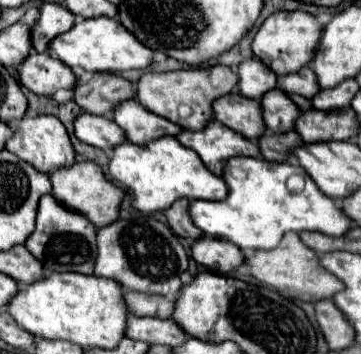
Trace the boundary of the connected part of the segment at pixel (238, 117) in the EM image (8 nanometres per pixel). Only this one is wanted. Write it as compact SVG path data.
M230 93L214 101L214 119L226 127L242 133L244 137L256 141L264 133L264 119L260 117L260 101L242 97L240 93Z

